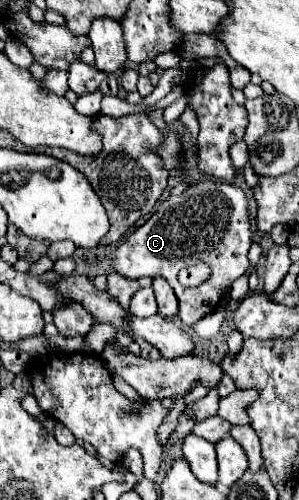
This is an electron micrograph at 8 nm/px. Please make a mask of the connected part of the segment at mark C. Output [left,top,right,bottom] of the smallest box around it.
[111,182,253,328]

